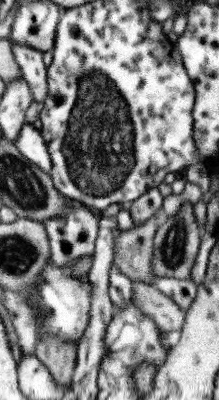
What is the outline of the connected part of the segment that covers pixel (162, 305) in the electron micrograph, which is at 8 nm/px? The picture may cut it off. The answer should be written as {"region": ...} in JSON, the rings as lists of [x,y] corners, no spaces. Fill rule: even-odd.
{"region":[[[132,281],[131,297],[137,301],[139,312],[151,318],[159,333],[181,330],[185,312],[152,285]]]}

